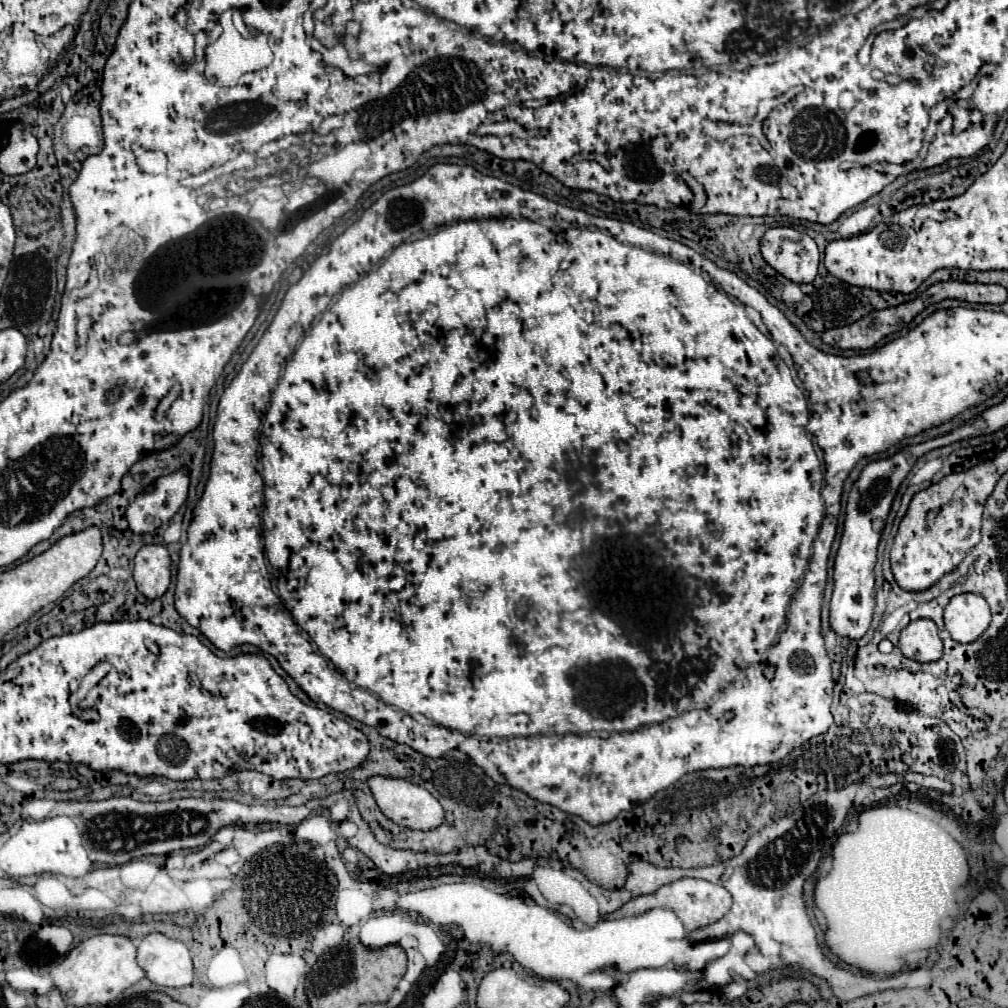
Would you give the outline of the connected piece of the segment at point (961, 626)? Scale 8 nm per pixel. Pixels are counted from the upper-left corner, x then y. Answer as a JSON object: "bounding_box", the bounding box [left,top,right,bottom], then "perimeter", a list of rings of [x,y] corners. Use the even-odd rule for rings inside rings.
{"bounding_box":[945,594,989,642],"perimeter":[[[957,594],[945,606],[945,628],[957,642],[977,640],[989,622],[989,604],[979,594]]]}

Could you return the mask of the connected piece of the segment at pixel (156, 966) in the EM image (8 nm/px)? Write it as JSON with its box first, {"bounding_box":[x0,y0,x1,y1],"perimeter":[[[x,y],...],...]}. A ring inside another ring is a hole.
{"bounding_box":[137,934,193,986],"perimeter":[[[149,934],[137,942],[139,966],[159,986],[189,986],[193,982],[193,960],[189,948],[165,934]]]}

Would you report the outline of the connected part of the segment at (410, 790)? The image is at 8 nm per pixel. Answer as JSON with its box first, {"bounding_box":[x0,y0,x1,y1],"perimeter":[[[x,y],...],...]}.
{"bounding_box":[367,776,443,830],"perimeter":[[[371,776],[367,780],[367,786],[371,788],[381,812],[399,826],[405,826],[405,828],[411,828],[411,830],[431,830],[431,828],[437,828],[443,822],[441,804],[425,788],[415,786],[409,780],[389,778],[389,776]]]}

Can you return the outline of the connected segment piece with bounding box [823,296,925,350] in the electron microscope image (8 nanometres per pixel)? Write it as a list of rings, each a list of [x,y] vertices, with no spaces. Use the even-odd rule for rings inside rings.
[[[919,296],[911,302],[875,310],[853,324],[831,328],[823,332],[823,342],[837,346],[841,350],[865,350],[879,344],[885,336],[901,330],[925,308],[925,298]]]

